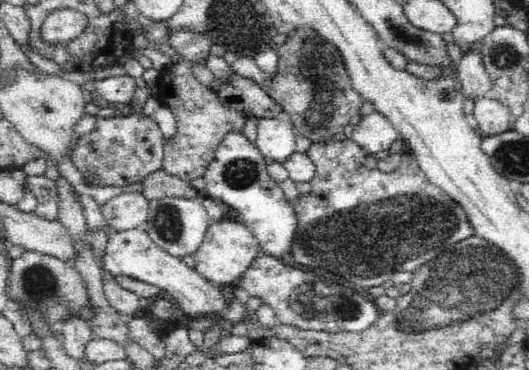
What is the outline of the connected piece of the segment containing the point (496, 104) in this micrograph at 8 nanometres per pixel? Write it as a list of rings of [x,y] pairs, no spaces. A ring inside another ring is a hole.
[[[480,96],[474,101],[472,114],[478,122],[477,132],[481,140],[512,130],[513,117],[508,105],[500,98]]]

